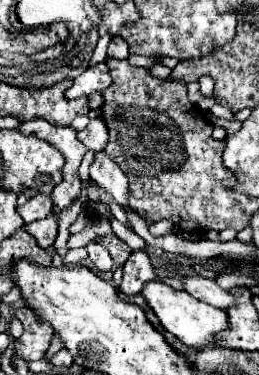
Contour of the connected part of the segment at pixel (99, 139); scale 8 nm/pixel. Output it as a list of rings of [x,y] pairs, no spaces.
[[[91,119],[89,125],[77,133],[79,141],[89,149],[89,151],[103,151],[103,147],[107,145],[107,127],[103,123],[103,119]]]

